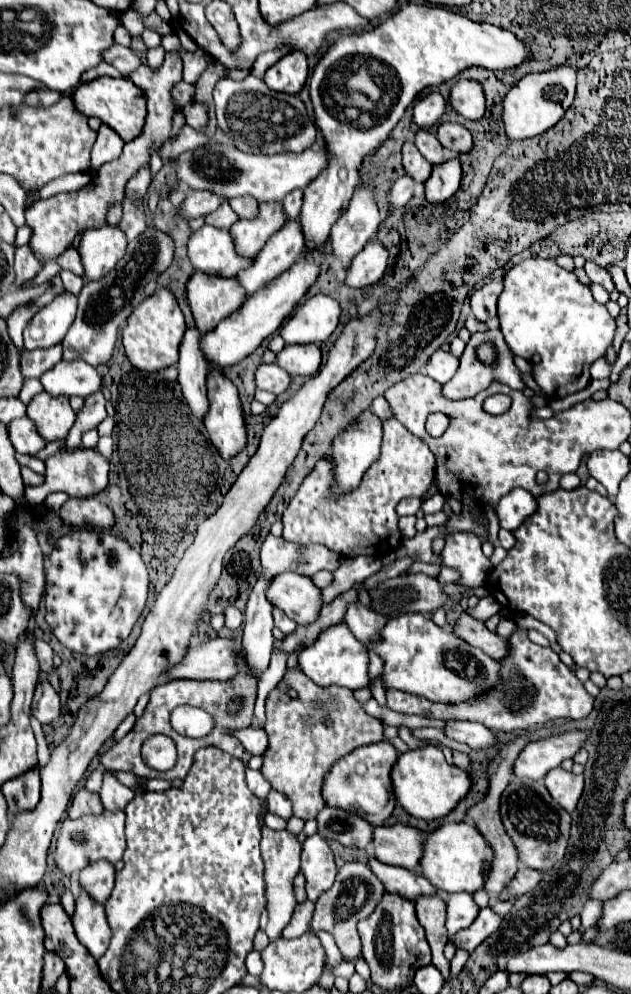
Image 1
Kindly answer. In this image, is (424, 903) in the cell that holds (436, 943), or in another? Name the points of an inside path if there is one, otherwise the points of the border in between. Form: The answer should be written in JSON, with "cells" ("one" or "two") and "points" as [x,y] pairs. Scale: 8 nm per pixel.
{"cells":"one","points":[[432,923]]}

